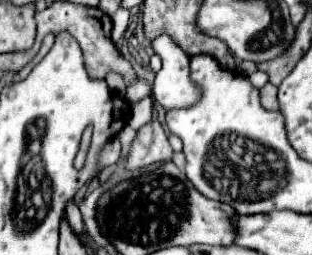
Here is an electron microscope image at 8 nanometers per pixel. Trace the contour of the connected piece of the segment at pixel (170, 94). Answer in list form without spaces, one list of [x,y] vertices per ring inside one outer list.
[[[168,35],[156,37],[152,41],[152,49],[162,59],[162,69],[154,79],[154,99],[164,109],[188,107],[196,103],[200,89],[190,81],[188,55]]]

